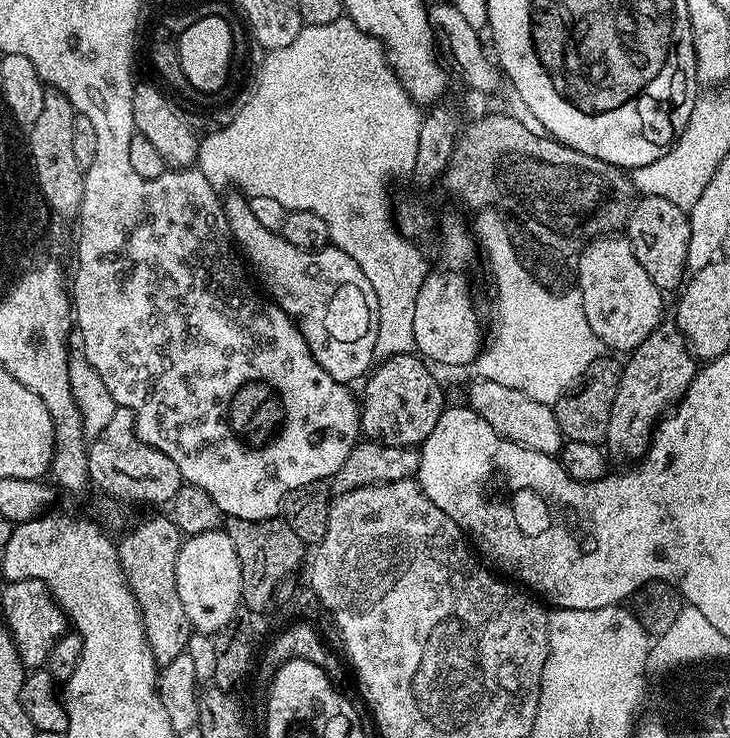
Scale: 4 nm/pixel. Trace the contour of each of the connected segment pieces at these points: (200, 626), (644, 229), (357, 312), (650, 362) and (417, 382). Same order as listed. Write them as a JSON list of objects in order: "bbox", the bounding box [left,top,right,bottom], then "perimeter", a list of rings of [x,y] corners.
[{"bbox":[174,531,242,634],"perimeter":[[[227,531],[187,537],[178,550],[174,578],[178,582],[178,598],[182,598],[186,618],[190,618],[197,633],[217,634],[235,618],[236,611],[241,611],[242,566]]]},{"bbox":[626,195,690,290],"perimeter":[[[641,195],[633,203],[632,213],[628,215],[626,239],[630,242],[634,258],[638,258],[642,270],[646,270],[646,274],[650,274],[650,282],[654,282],[654,286],[658,286],[662,290],[676,287],[679,289],[685,283],[688,272],[688,247],[690,246],[690,222],[687,211],[666,201],[665,198]]]},{"bbox":[222,194,379,385],"perimeter":[[[243,194],[232,195],[236,196],[225,195],[222,200],[228,229],[243,259],[256,267],[262,288],[264,283],[263,291],[273,304],[278,305],[296,323],[310,346],[310,354],[314,354],[314,362],[318,362],[318,366],[322,366],[322,370],[326,370],[330,378],[347,385],[351,385],[352,380],[359,381],[377,359],[375,342],[379,336],[378,298],[373,286],[370,286],[369,279],[362,274],[362,266],[358,266],[358,262],[354,262],[350,254],[335,246],[319,248],[316,252],[303,252],[298,250],[298,246],[290,246],[290,242],[286,242],[286,238],[280,235],[279,231],[266,230],[257,218],[252,216],[249,197]]]},{"bbox":[606,322,698,462],"perimeter":[[[672,322],[660,323],[650,338],[631,352],[623,361],[614,410],[610,410],[606,448],[613,461],[639,462],[646,455],[657,424],[669,409],[680,403],[697,371],[698,361],[692,349]]]},{"bbox":[360,351,446,448],"perimeter":[[[411,351],[397,356],[389,356],[371,369],[370,375],[363,381],[363,384],[365,383],[364,400],[362,396],[360,404],[360,430],[369,441],[403,448],[415,448],[423,444],[430,434],[430,430],[434,430],[434,426],[438,426],[438,418],[444,415],[446,407],[444,392],[440,389],[440,384],[431,370],[433,371],[419,355],[413,354]]]}]

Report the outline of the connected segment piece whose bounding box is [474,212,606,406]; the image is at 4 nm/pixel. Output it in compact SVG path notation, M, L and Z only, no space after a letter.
M480 212L480 225L474 228L474 236L478 241L478 248L484 251L488 259L488 272L492 275L492 284L496 287L496 321L492 324L492 337L487 337L481 347L479 356L474 361L476 376L481 380L498 382L499 386L508 386L513 390L520 390L528 398L536 402L555 405L557 398L573 382L578 379L599 356L605 355L606 349L597 336L592 335L590 322L586 322L586 310L582 306L580 296L548 296L548 292L540 292L520 268L516 268L516 260L512 260L512 251L504 248L506 239L504 228L497 215Z

